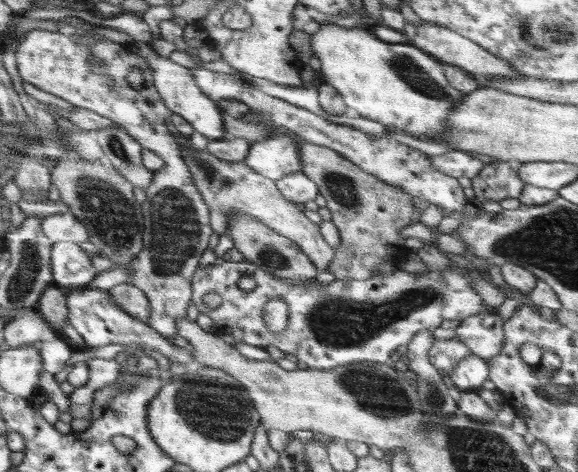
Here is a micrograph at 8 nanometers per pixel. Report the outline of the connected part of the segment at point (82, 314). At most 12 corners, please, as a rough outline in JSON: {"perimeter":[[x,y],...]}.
{"perimeter":[[71,288],[68,319],[88,347],[141,343],[194,370],[189,350],[123,311],[107,290]]}

